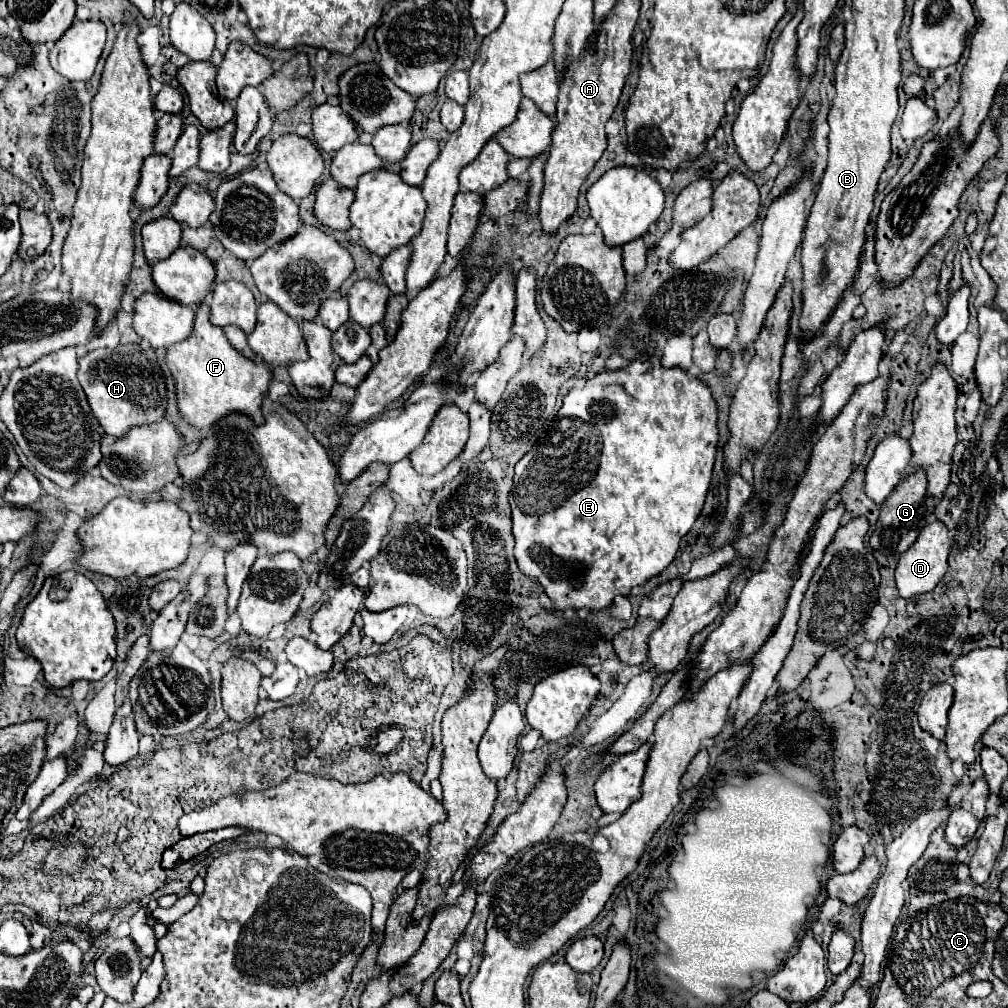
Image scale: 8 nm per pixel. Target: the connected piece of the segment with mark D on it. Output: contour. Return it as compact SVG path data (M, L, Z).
M934 521L934 523L926 525L920 531L916 543L898 561L898 567L896 567L898 593L904 599L910 599L910 597L932 591L942 581L942 577L948 569L948 555L950 555L950 531L946 529L946 525L940 523L940 521Z

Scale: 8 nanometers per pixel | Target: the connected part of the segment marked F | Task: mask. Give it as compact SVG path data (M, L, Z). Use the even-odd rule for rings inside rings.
M200 305L196 311L194 331L188 339L168 347L166 351L168 367L176 379L178 409L180 415L194 427L210 429L216 421L230 413L242 413L250 417L256 425L264 423L262 417L262 397L274 379L272 367L266 363L256 363L238 355L238 351L228 343L224 331L210 323L208 305Z

